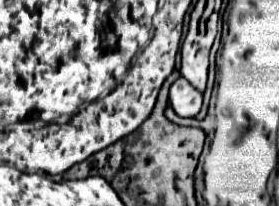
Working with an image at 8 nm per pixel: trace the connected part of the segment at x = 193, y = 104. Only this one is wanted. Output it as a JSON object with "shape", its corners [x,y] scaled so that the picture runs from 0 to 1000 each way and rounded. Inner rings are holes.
{"shape":[[[645,374],[609,422],[609,519],[638,568],[703,568],[724,519],[724,451]]]}

